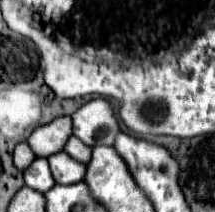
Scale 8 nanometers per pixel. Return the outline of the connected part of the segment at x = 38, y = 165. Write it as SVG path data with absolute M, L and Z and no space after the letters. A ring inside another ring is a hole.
M36 158L34 164L28 170L24 170L24 180L26 180L26 186L30 186L38 192L48 192L56 184L52 178L52 172L50 172L48 160L44 160L44 158Z

